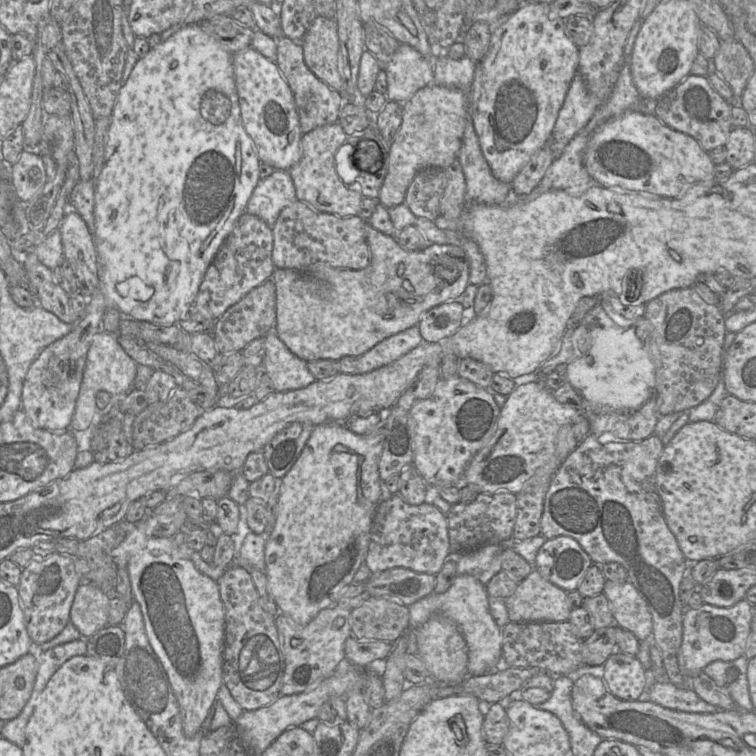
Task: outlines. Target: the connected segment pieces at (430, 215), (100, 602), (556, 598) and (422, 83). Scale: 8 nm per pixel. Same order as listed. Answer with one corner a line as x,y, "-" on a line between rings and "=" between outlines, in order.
421,169
411,181
404,203
416,217
434,221
440,215
440,202
445,186
444,169
=
82,582
75,593
70,621
84,638
108,625
110,598
97,586
=
535,569
520,581
514,592
505,599
510,622
562,622
569,618
572,608
569,605
567,592
546,580
=
400,44
393,58
382,65
387,75
388,101
403,104
434,81
433,61
408,44

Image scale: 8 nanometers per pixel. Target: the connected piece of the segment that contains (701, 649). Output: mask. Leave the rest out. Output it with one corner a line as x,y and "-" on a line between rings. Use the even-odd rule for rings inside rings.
745,598
731,607
702,603
697,609
686,608
682,620
682,643
678,654
680,668
690,676
702,672
713,661
733,661
743,656
752,617
753,605

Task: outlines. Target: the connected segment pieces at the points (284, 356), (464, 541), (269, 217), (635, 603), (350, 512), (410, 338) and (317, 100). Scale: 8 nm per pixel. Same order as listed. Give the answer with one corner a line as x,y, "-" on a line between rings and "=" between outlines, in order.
274,331
268,332
264,336
264,347
265,356
261,370
271,378
276,392
305,388
315,381
307,367
307,362
294,355
=
509,491
481,492
472,502
452,505
446,514
450,555
470,552
488,544
509,543
516,519
516,505
516,494
=
275,170
267,178
259,180
248,201
246,213
259,217
272,229
280,212
296,200
289,171
=
606,580
603,589
614,623
635,635
639,641
651,640
652,617
646,602
628,581
=
380,421
377,428
368,435
357,435
349,430
342,422
327,422
315,426
299,458
288,473
279,481
280,496
278,500
276,522
265,545
265,575
271,595
279,607
279,613
288,617
297,626
305,626
321,610
335,605
343,591
349,585
353,584
353,578
356,572
360,566
365,563
369,548
373,517
377,506
382,501
381,479
378,469
378,463
384,444
382,426
=
412,326
376,344
357,358
354,374
364,374
388,365
423,342
419,327
=
283,35
277,39
276,64
292,91
302,134
338,122
340,109
344,104
343,97
340,92
330,88
325,82
317,78
307,67
304,61
302,40
294,41

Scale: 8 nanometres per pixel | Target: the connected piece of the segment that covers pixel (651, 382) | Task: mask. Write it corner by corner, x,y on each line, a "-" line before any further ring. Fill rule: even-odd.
601,304
595,305
584,317
582,324
586,327
591,340
587,355
567,364
568,382
582,398
593,406
605,411
632,411
640,408
655,393
655,364
644,343
635,330
615,324

